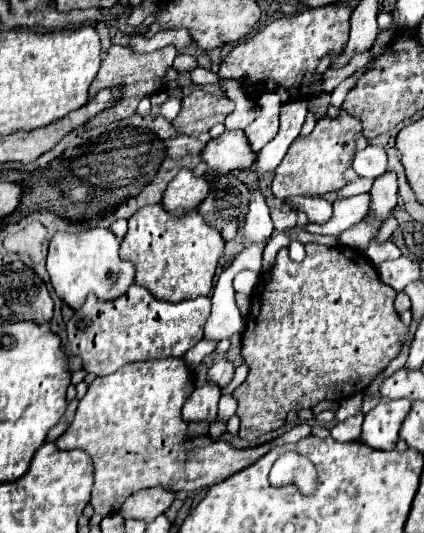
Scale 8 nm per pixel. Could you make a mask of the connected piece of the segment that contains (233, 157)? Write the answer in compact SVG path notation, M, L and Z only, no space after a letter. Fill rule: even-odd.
M226 130L218 138L210 138L204 150L200 152L202 162L208 166L208 174L226 174L232 170L244 170L256 160L256 152L250 150L250 144L242 130Z

